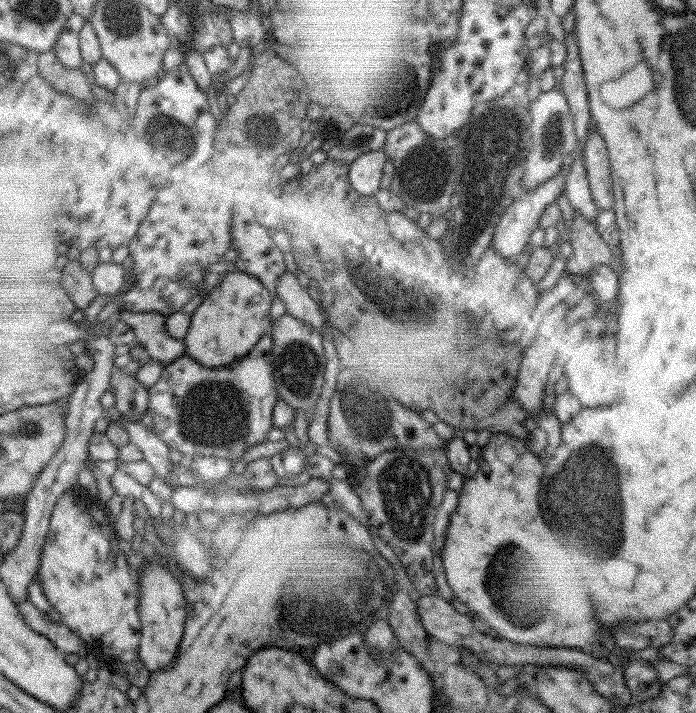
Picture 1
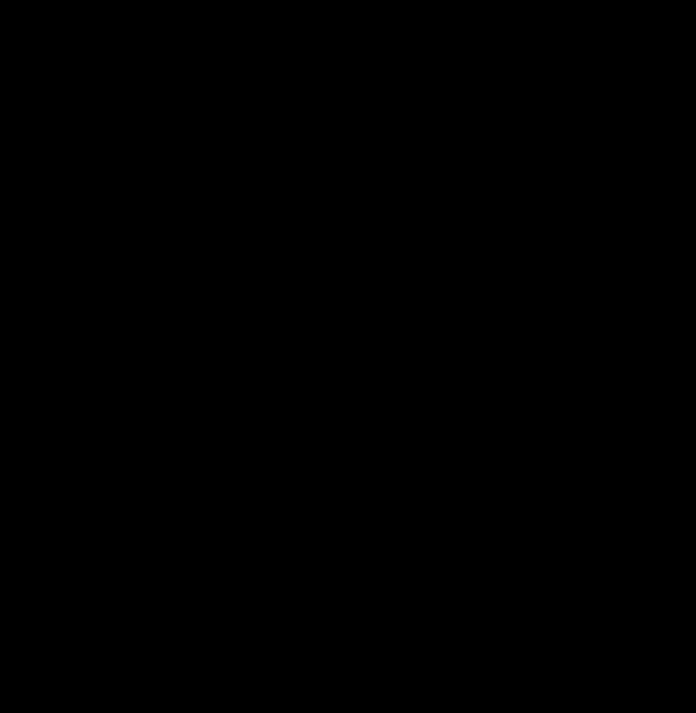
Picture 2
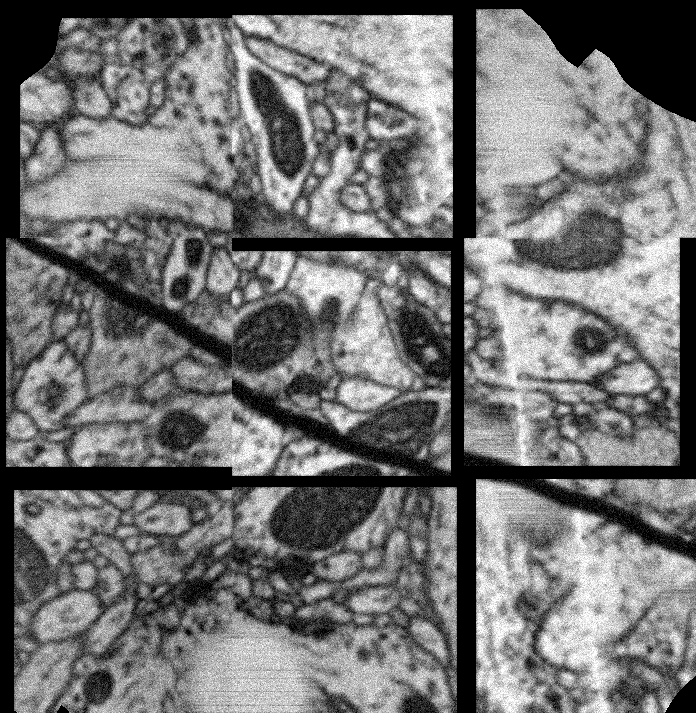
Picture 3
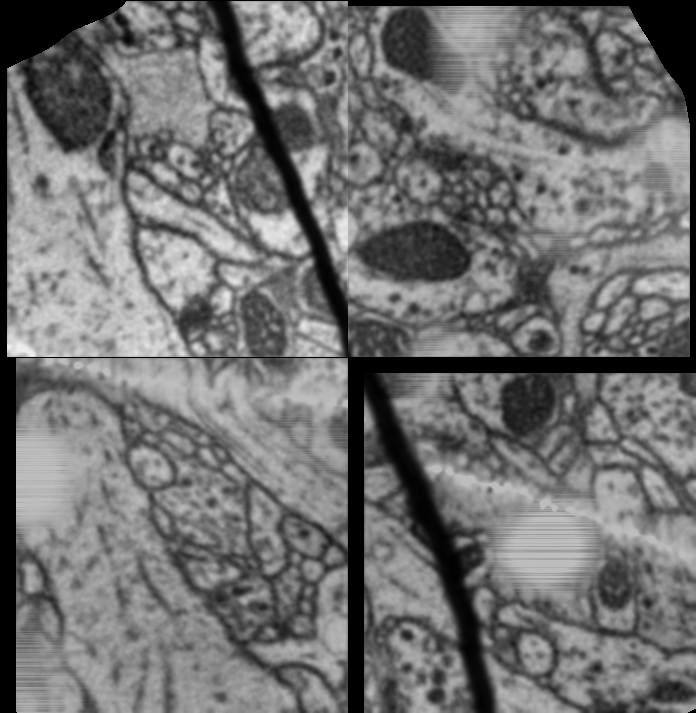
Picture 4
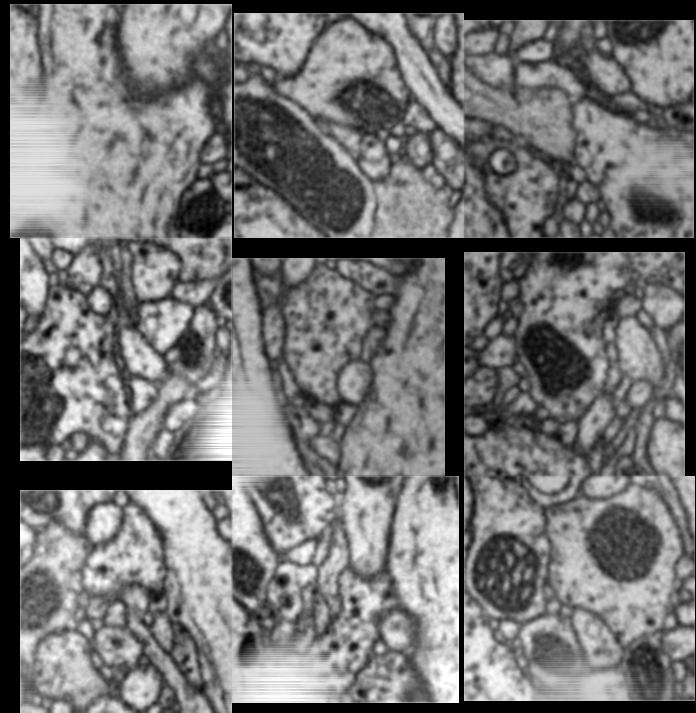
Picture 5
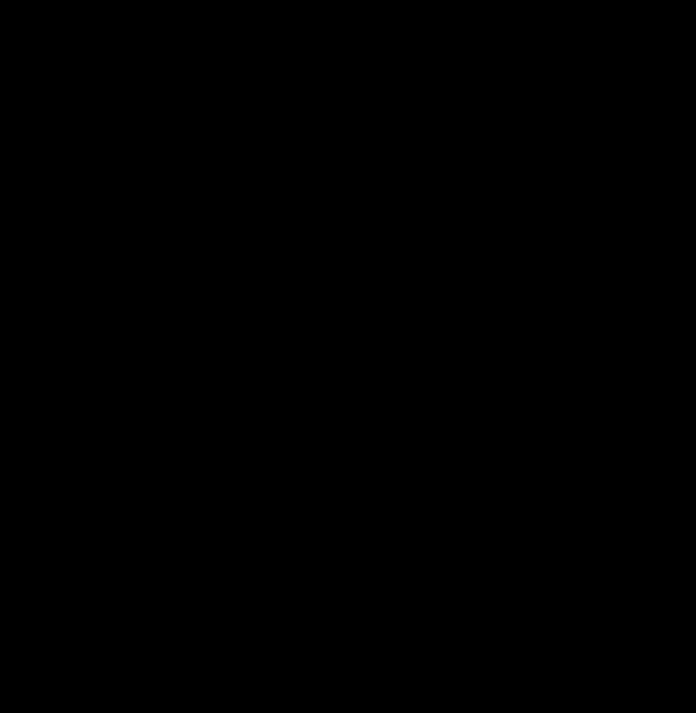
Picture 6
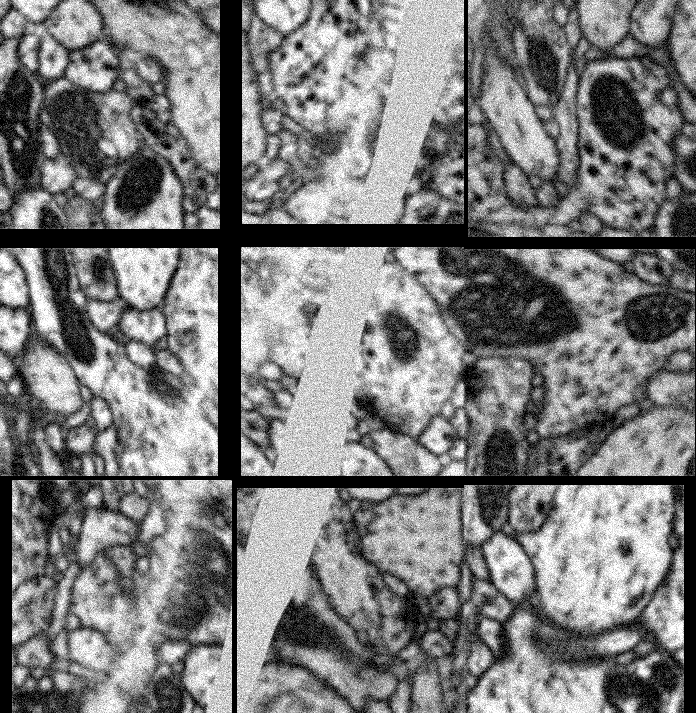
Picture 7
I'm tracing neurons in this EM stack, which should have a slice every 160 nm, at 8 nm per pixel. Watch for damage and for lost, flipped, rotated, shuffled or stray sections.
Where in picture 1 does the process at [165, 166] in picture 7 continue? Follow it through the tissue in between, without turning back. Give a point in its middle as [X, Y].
[234, 315]

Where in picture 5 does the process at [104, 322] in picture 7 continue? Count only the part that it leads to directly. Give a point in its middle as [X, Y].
[546, 74]

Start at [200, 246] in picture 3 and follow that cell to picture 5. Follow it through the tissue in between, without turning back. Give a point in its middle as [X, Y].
[117, 647]

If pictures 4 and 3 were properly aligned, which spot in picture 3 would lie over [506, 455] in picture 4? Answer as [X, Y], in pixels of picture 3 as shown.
[175, 367]

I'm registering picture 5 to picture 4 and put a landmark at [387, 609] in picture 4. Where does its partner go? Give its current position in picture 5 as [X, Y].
[252, 623]

